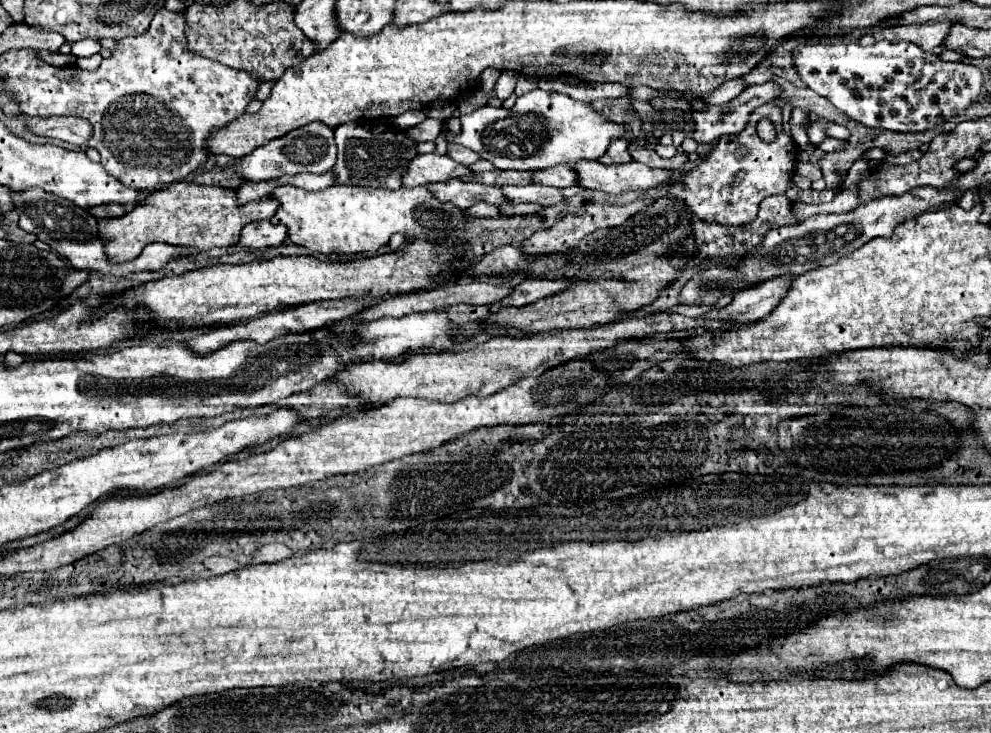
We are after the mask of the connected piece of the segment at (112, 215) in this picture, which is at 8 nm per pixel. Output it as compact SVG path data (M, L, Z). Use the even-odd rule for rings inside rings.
M110 203L110 205L100 205L100 207L94 207L90 209L90 213L98 219L116 219L116 217L122 217L126 213L124 205L118 205L118 203Z

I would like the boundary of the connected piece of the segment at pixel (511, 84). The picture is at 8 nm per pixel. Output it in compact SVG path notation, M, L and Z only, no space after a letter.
M502 71L496 87L494 87L494 95L502 101L506 101L512 93L514 93L514 87L516 87L516 81L518 81L518 75L516 73L510 73L510 71Z

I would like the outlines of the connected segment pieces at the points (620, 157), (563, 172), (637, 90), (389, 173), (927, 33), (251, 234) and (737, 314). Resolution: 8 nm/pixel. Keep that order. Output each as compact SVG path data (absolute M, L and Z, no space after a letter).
M622 139L612 141L610 147L608 147L608 151L598 161L606 163L606 165L612 165L612 163L630 163L632 155L628 153L628 143L622 141Z
M554 165L534 173L534 183L544 183L552 187L572 187L578 185L578 173L570 165Z
M630 87L630 99L634 101L650 101L652 97L656 97L656 93L662 93L662 91L654 91L648 87Z
M350 121L334 131L336 147L338 147L338 157L334 167L328 173L314 175L314 173L296 173L290 177L276 177L274 181L264 181L264 183L242 183L238 187L238 201L240 203L250 203L254 199L262 199L264 195L272 193L278 185L294 185L302 187L306 191L322 191L332 185L362 185L362 187L386 187L386 189L400 189L402 187L402 177L406 175L406 169L414 155L418 155L416 141L408 137L406 131L386 131L374 135L362 121Z
M940 21L940 23L912 23L912 25L884 25L870 29L870 33L876 39L888 39L888 41L912 41L920 45L926 51L938 51L944 49L944 39L950 33L952 21Z
M254 221L242 229L242 247L276 247L282 245L288 237L284 225L274 225L270 221Z
M782 275L770 281L762 281L756 287L738 291L734 301L724 307L724 309L714 309L710 313L706 313L704 317L712 317L712 319L722 319L722 321L734 321L734 323L748 323L748 321L758 321L762 317L768 317L770 311L774 311L774 307L778 305L778 301L782 301L782 297L786 297L788 289L790 289L790 281L794 279L794 275Z

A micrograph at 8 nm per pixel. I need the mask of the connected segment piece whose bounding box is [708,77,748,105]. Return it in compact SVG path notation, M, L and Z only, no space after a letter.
M736 77L736 79L732 79L732 81L726 81L722 87L718 87L718 91L712 93L708 101L710 101L712 105L730 103L730 101L732 101L738 93L742 93L746 87L748 87L748 85L744 83L744 79L742 79L742 77Z

